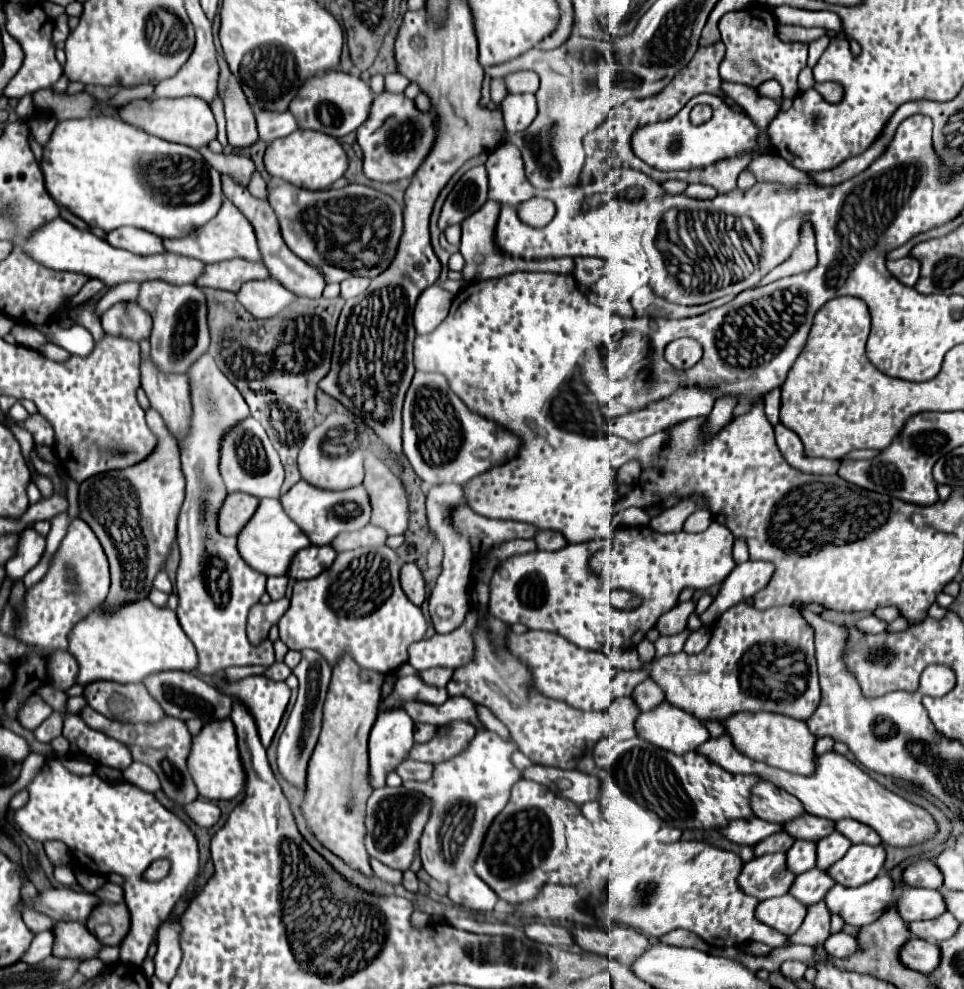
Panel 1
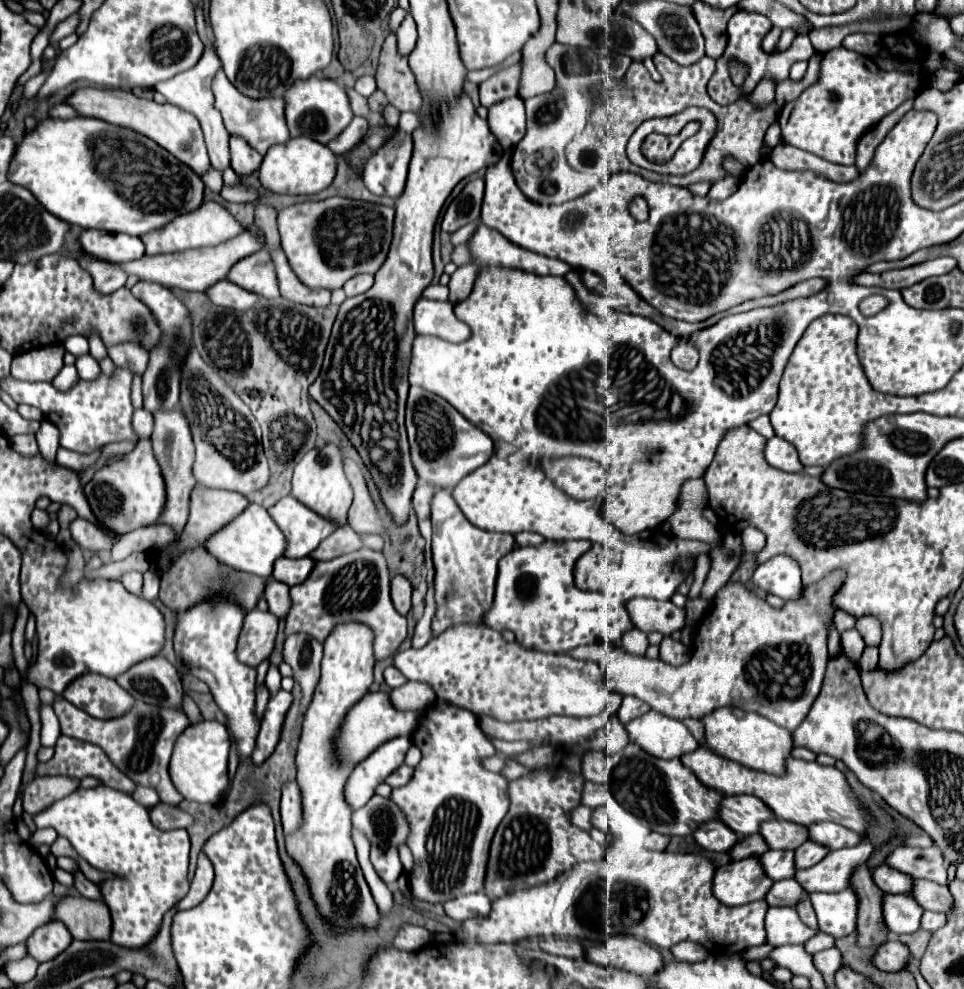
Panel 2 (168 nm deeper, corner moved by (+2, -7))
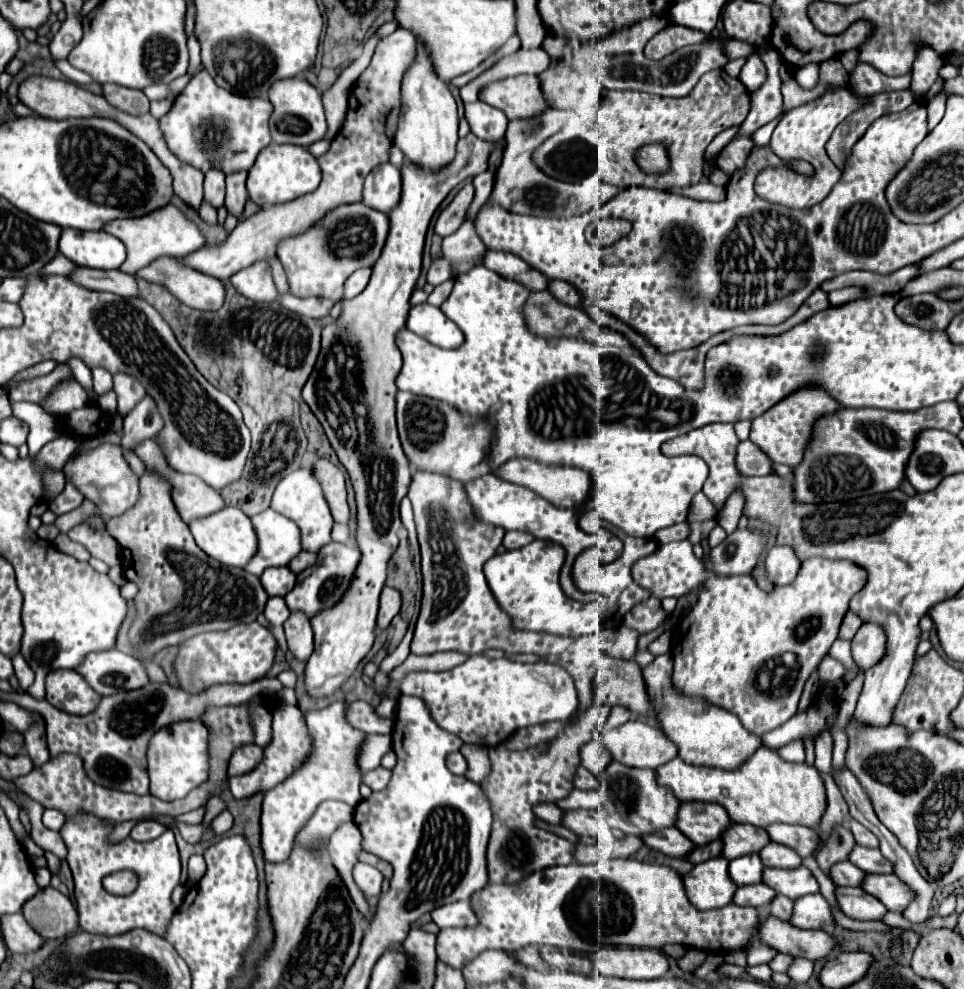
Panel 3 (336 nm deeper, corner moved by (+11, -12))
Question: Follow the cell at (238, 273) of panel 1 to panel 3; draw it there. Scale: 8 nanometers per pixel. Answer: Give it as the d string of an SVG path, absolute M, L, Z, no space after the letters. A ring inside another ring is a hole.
M256 261L254 265L234 273L230 277L230 283L234 285L234 289L252 299L252 301L274 301L278 291L274 293L274 281L272 281L272 275L270 275L270 269L268 269L268 263L266 261Z

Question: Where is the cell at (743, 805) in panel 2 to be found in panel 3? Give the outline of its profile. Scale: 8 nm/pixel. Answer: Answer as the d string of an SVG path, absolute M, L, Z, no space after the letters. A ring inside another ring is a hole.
M700 801L682 803L676 823L676 827L684 831L684 835L688 835L696 845L708 845L710 841L720 839L730 825L732 819L724 807Z

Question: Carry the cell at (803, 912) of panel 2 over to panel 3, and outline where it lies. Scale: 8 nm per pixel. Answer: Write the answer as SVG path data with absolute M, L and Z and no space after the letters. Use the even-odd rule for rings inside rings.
M784 895L774 897L774 901L772 901L772 905L770 905L770 913L772 913L772 915L776 915L776 917L780 917L780 919L784 919L784 921L790 921L792 911L794 911L794 901L792 901L792 899L788 899L788 897L784 897Z

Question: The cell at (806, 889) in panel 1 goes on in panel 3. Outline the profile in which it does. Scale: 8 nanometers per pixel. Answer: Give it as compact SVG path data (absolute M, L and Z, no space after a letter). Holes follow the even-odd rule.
M756 883L756 885L746 885L746 887L740 887L736 891L736 897L734 897L734 903L736 905L750 905L750 907L756 907L756 909L768 909L768 905L772 903L772 899L776 897L776 891L764 883Z

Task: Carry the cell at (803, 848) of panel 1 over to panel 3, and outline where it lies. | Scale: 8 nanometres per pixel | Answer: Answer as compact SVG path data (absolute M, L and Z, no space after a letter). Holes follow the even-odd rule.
M758 853L744 855L738 859L732 859L728 871L730 871L732 881L736 881L738 885L754 885L762 881L764 863Z

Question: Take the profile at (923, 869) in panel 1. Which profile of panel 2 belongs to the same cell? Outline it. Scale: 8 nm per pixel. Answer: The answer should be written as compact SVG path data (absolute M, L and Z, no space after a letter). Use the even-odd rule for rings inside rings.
M885 864L881 866L875 866L873 872L873 882L883 890L883 892L889 892L889 894L909 894L911 890L911 884L913 884L913 878L903 874L903 872L897 872Z

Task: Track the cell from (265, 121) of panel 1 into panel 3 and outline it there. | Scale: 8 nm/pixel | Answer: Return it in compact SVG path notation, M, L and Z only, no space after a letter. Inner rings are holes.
M202 69L192 77L192 81L186 85L182 95L176 97L174 107L170 109L168 115L160 119L160 129L164 129L164 137L168 141L168 147L176 157L182 161L188 161L190 165L196 165L200 171L208 171L212 165L218 169L224 169L224 173L230 171L240 171L240 169L250 169L258 157L258 153L272 143L270 129L268 129L268 119L272 115L272 103L268 99L248 99L248 97L238 97L232 95L230 91L218 87L210 73Z

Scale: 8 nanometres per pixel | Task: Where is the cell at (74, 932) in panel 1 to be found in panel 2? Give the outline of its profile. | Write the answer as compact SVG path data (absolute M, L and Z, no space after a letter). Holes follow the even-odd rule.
M61 922L43 924L33 932L33 936L27 938L27 954L33 956L37 962L53 960L57 954L61 954L71 944L71 934Z

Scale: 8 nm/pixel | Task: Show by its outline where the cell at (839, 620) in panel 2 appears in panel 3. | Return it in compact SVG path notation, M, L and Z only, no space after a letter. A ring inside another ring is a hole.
M848 611L848 613L844 615L844 621L842 621L842 627L840 627L838 637L840 637L840 639L852 639L854 633L860 629L860 625L862 625L860 617L856 617L856 615L852 615L852 613Z

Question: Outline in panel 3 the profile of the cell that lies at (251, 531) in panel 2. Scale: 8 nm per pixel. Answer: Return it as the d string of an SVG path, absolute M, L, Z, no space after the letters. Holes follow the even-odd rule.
M226 507L220 513L214 513L212 517L204 517L202 521L192 521L190 531L194 535L196 545L212 559L216 559L222 565L228 567L246 567L248 561L258 551L258 535L252 527L252 521L246 513L242 513L236 507Z

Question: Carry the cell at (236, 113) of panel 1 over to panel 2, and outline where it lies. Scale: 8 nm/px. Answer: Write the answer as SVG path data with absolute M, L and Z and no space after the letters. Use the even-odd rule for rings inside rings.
M231 136L229 142L231 142L231 168L237 172L237 176L253 174L261 166L263 156L259 152L255 152L239 136Z

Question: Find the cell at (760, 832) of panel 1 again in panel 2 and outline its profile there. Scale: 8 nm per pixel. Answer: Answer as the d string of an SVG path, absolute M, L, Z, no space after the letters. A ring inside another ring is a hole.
M717 820L713 822L705 822L701 824L701 828L697 828L693 832L695 842L711 852L727 852L727 848L731 848L737 842L737 834L725 826L725 824L717 824Z

